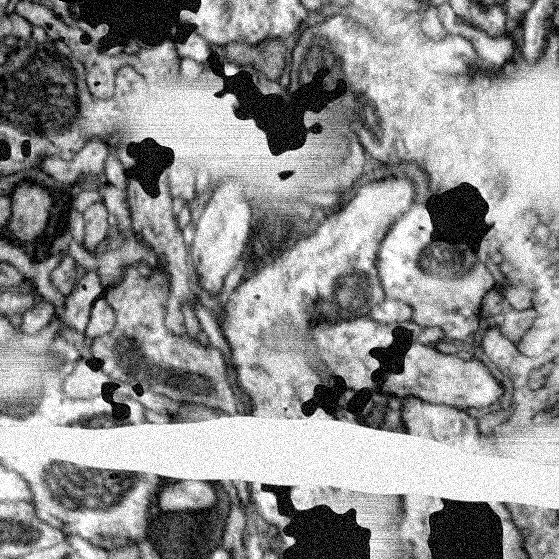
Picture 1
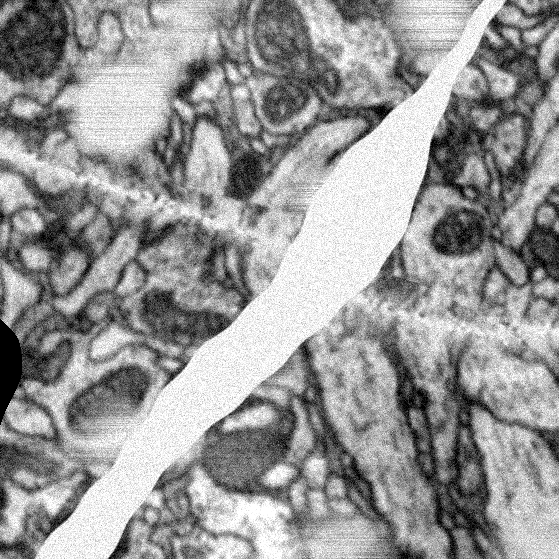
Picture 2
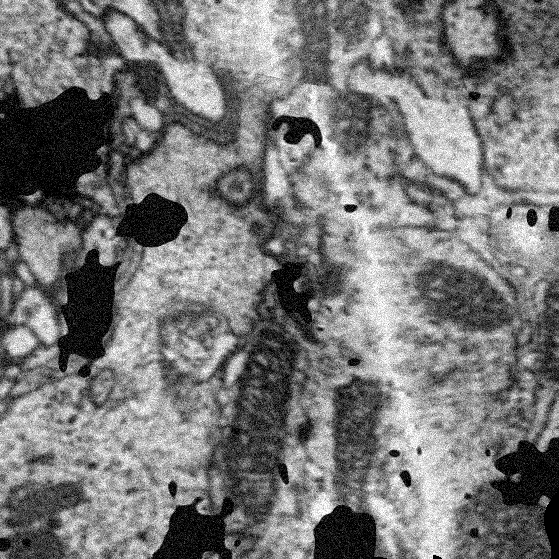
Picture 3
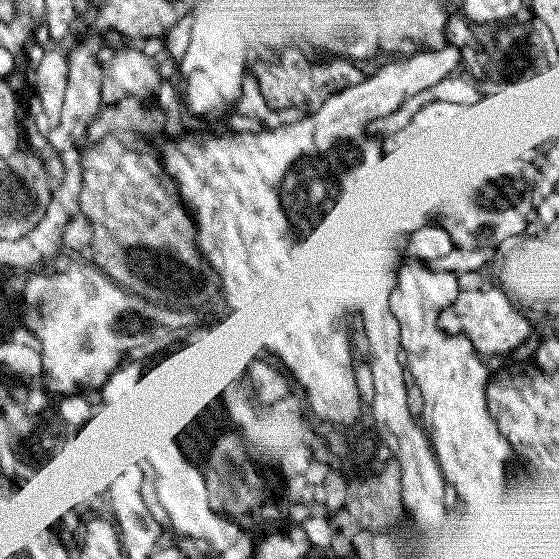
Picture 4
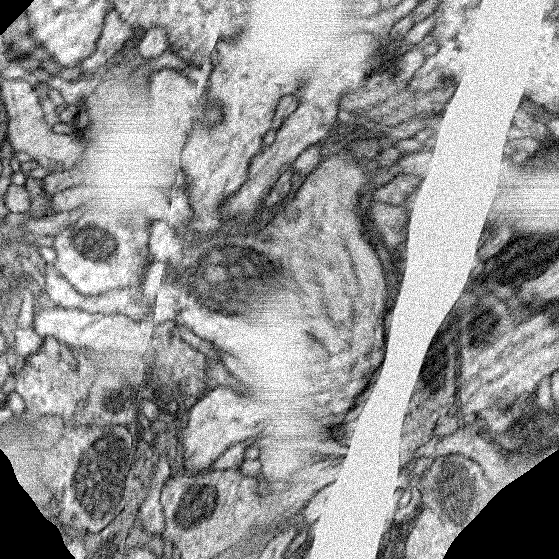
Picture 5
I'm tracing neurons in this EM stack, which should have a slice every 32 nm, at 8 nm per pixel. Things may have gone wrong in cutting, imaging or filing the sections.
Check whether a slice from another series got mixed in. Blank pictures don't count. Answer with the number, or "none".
3

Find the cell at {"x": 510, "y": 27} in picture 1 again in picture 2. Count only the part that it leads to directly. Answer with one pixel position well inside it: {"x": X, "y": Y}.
{"x": 531, "y": 37}

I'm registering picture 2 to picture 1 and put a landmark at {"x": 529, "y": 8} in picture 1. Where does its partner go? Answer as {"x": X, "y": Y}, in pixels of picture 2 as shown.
{"x": 541, "y": 41}

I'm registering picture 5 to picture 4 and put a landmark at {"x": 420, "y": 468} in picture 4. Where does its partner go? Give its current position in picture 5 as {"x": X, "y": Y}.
{"x": 328, "y": 80}

